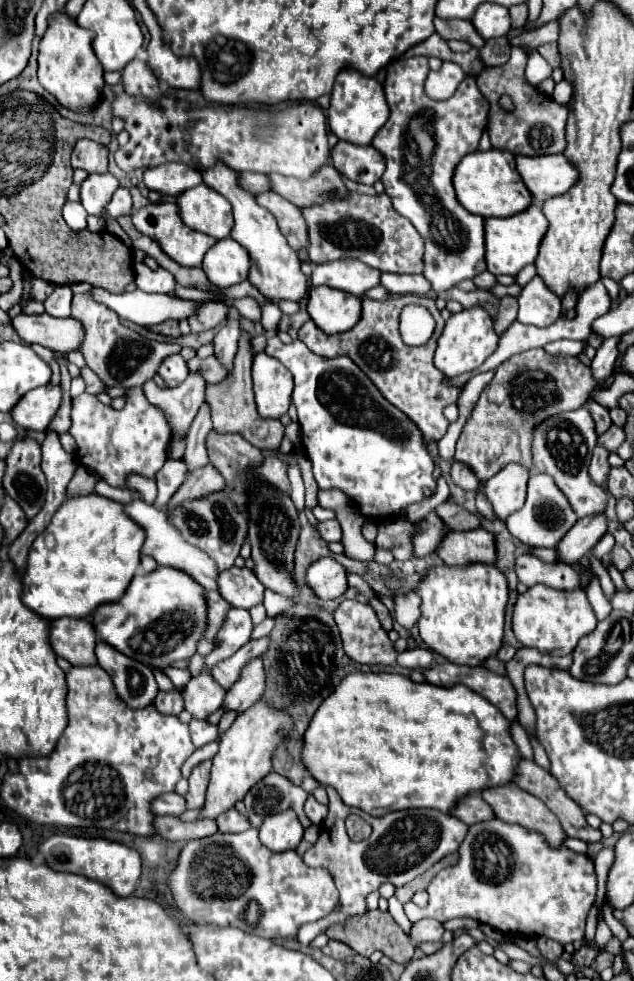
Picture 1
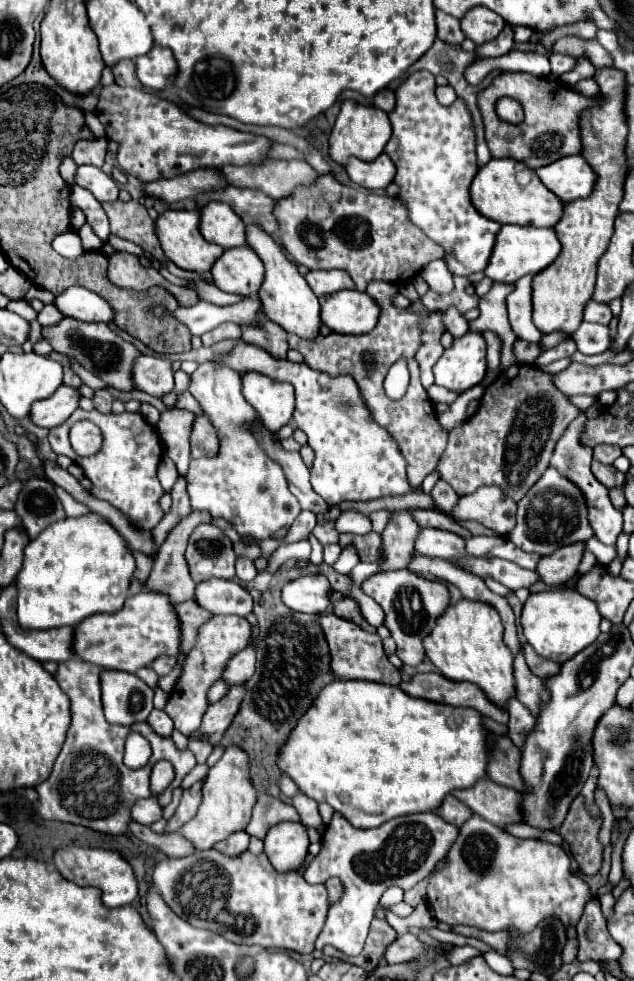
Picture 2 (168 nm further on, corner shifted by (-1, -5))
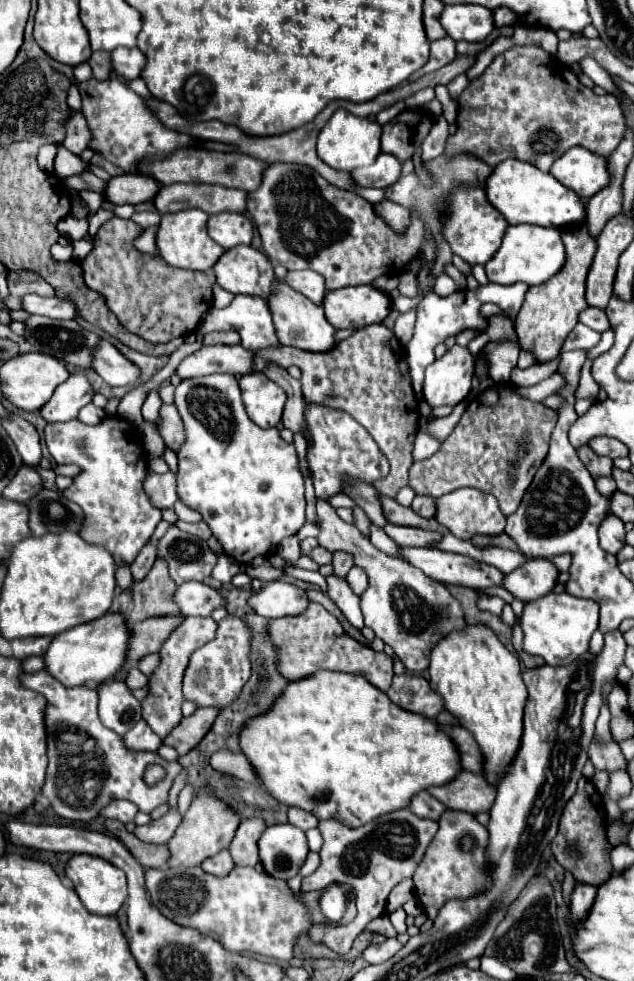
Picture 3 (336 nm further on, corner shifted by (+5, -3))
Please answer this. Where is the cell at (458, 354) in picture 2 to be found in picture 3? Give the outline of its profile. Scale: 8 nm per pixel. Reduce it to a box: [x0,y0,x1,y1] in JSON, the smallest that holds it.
[423,345,475,407]

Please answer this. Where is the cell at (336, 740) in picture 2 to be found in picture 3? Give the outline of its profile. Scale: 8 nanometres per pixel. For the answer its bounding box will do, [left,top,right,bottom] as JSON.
[239,671,461,827]

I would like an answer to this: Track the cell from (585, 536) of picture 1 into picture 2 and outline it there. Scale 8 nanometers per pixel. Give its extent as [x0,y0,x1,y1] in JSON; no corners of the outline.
[537,543,585,585]

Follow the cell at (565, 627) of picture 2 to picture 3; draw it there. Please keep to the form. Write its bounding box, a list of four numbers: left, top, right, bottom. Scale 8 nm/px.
[519,593,599,665]

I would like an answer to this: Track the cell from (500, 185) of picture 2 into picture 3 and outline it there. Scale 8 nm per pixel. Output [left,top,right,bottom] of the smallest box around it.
[485,159,587,227]

